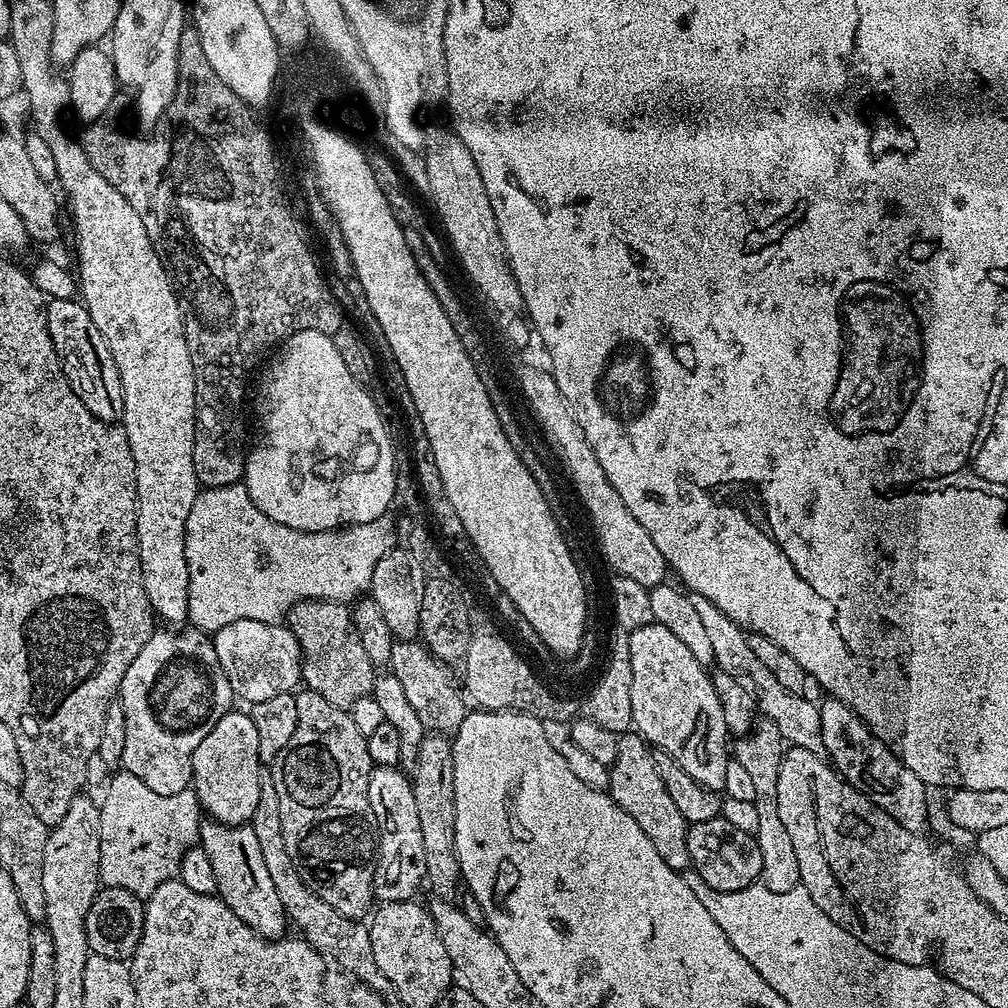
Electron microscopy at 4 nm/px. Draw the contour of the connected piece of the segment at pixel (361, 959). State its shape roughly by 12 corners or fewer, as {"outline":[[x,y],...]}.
{"outline":[[260,781],[250,826],[291,927],[378,993],[368,924],[326,906],[296,872],[278,790]]}

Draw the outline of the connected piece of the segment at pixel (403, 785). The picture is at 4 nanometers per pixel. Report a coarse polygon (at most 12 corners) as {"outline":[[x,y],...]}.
{"outline":[[373,767],[375,899],[413,899],[428,875],[411,779]]}

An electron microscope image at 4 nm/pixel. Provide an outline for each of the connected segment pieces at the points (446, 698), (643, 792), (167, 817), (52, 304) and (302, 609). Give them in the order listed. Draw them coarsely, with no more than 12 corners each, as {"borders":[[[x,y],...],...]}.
{"borders":[[[419,639],[396,640],[387,667],[429,733],[455,734],[461,685]],[[635,730],[618,739],[606,789],[683,873],[688,830]],[[111,773],[100,883],[147,898],[199,841],[191,787]],[[49,299],[46,326],[74,394],[123,421],[122,382],[94,318]],[[303,600],[287,627],[307,691],[350,710],[378,672],[347,603]]]}

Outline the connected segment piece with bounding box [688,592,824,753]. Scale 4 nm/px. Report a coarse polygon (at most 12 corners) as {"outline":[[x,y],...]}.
{"outline":[[688,592],[715,667],[747,681],[759,715],[791,747],[823,753],[817,701],[790,694],[748,632]]}

